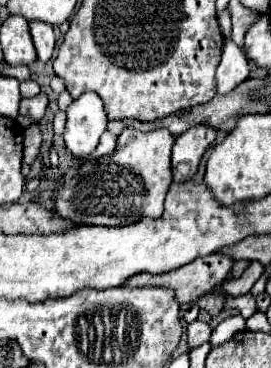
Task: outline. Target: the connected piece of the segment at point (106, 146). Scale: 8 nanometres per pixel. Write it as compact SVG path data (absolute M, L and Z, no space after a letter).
M105 131L105 133L101 135L101 139L99 139L97 149L95 149L89 157L91 157L91 159L97 159L97 157L101 157L101 155L109 155L109 153L115 149L115 143L117 143L117 137L111 135L109 131Z

